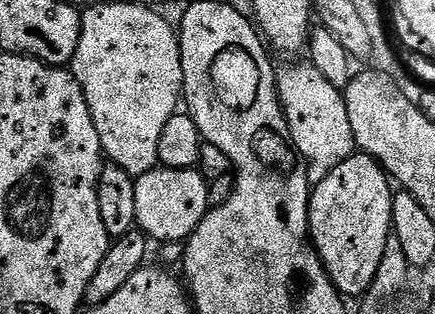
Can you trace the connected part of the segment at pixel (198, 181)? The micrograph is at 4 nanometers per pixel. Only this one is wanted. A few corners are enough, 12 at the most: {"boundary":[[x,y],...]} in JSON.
{"boundary":[[201,170],[137,175],[136,226],[185,243],[210,211]]}

